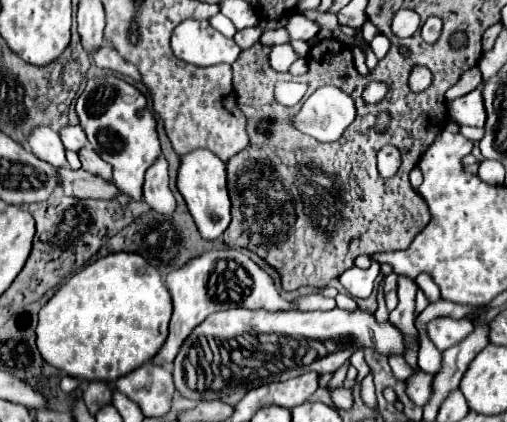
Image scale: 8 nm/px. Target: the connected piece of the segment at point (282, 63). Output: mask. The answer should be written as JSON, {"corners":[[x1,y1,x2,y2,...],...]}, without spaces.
{"corners":[[280,44,280,46,272,46,270,50,270,66,276,68,276,72,288,72,290,64,296,60,298,56,294,54,290,44]]}

